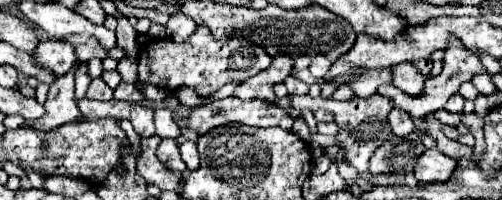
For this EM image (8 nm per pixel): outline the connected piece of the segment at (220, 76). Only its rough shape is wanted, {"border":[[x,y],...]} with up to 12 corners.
{"border":[[196,26],[144,44],[138,80],[210,96],[270,66],[246,38]]}

